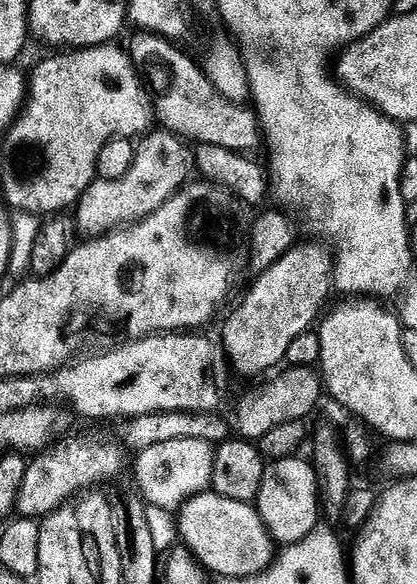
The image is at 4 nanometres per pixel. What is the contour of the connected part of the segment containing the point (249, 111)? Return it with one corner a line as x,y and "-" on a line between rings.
151,32
135,35
127,51
151,93
156,95
153,101
156,122
164,130
229,151
249,151
258,143
260,146
261,128
252,108
221,97
205,77
202,66
177,49
174,42

